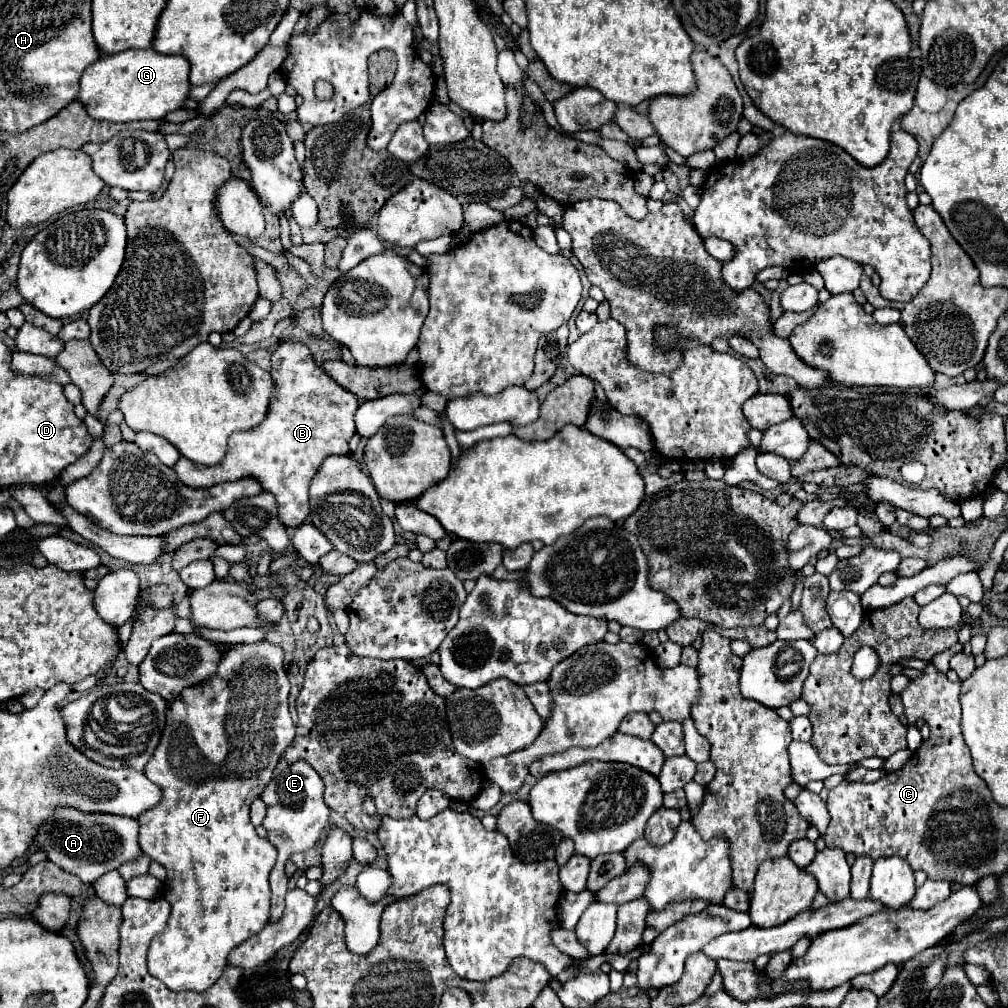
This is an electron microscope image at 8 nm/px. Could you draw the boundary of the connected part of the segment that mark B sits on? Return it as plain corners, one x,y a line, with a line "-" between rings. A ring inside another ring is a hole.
283,342
277,346
277,350
271,356
271,378
273,378
273,396
269,402
267,416
261,424
249,430
239,430
229,436
227,456
221,464
215,466
199,466
191,460
181,458
175,464
175,472
179,480
183,480
187,486
197,488
209,488
213,484
221,484
227,480
241,480
241,478
255,478
265,492
271,492
277,500
279,510
279,522
287,528
297,528
305,518
309,516
309,484
315,476
315,472
321,468
323,460
327,456
349,456
349,440
355,434
355,422
353,414
359,408
357,396
343,386
339,386
331,376
315,364
311,358
311,352
301,342

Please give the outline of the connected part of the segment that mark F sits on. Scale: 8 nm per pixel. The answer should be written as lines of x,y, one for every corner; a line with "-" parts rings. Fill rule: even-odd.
255,642
255,644
237,644
237,646
231,646
219,660
219,666
217,666
217,672
195,684
193,688
185,688
177,700
169,702
167,706
167,722
165,722
165,728
163,728
163,734
161,734
161,740
159,740
159,746
155,748
151,760
147,762
143,774
155,782
163,796
159,800
159,804
143,814
139,814
137,822
139,822
139,846
141,850
151,856
151,860
159,862
161,866
165,866
167,870
167,880
163,882
163,898
171,904
171,916
167,920
167,926
163,932
159,932
153,940
151,940
151,946
149,946
149,952
147,952
147,968
149,968
149,974
155,976
157,980
161,980
169,990
173,992
179,992
179,990
193,990
193,992
205,992
207,988
211,988
223,974
225,966
227,966
227,954
237,948
239,944
247,942
251,936
255,936
259,930
263,930
263,926
267,924
269,920
269,908
271,908
271,888
269,888
269,872
275,864
275,858
277,858
277,852
275,852
275,846
269,844
265,838
261,838
257,832
255,832
255,826
251,824
251,818
249,818
249,806
251,802
261,796
265,784
269,784
271,780
271,774
273,774
273,768
277,764
277,760
283,756
285,748
291,744
293,736
295,736
295,724
291,720
291,714
289,714
289,702
287,702
287,696
289,696
289,690
291,690
291,684
289,684
289,676
287,676
287,668
283,664
283,658
285,658
285,652
281,646
277,644
271,644
271,642

